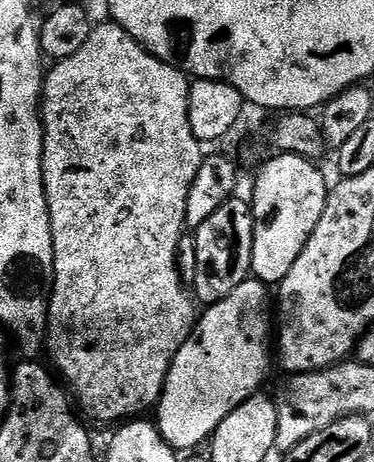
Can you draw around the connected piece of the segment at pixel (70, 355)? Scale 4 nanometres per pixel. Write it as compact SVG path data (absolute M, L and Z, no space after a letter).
M94 24L90 38L83 47L71 58L58 60L53 65L54 69L50 68L46 72L43 82L41 102L41 120L45 122L43 171L53 231L53 294L49 296L47 353L48 356L53 356L52 364L56 372L68 382L71 389L73 384L72 392L75 397L77 392L78 402L81 400L101 421L120 422L122 419L133 419L144 414L141 413L144 409L152 410L160 401L171 363L199 320L199 309L194 298L185 297L182 272L177 266L177 248L182 234L187 229L185 223L187 195L191 191L191 183L195 183L195 175L201 166L203 145L195 139L195 131L191 131L191 119L187 115L190 78L182 70L148 53L122 25L108 24Z

